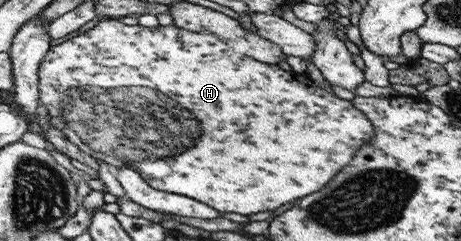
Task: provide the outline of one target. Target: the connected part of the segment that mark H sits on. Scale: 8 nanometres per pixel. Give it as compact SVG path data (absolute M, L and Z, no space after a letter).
M118 18L102 19L84 34L52 46L43 57L38 69L39 101L47 107L50 123L60 129L84 153L91 155L96 160L100 159L100 161L114 165L116 168L125 165L135 166L154 189L198 199L222 213L254 215L254 213L262 213L262 211L270 211L270 209L274 211L286 203L292 203L296 199L302 199L310 193L320 191L326 183L330 183L334 179L336 173L340 173L342 167L346 167L352 161L356 152L375 134L372 122L363 111L353 106L352 101L342 99L334 92L322 89L314 83L309 75L296 73L289 69L284 71L279 65L268 65L267 62L260 62L253 57L234 51L227 42L220 41L216 36L194 33L174 25L148 28L139 24L126 25Z

